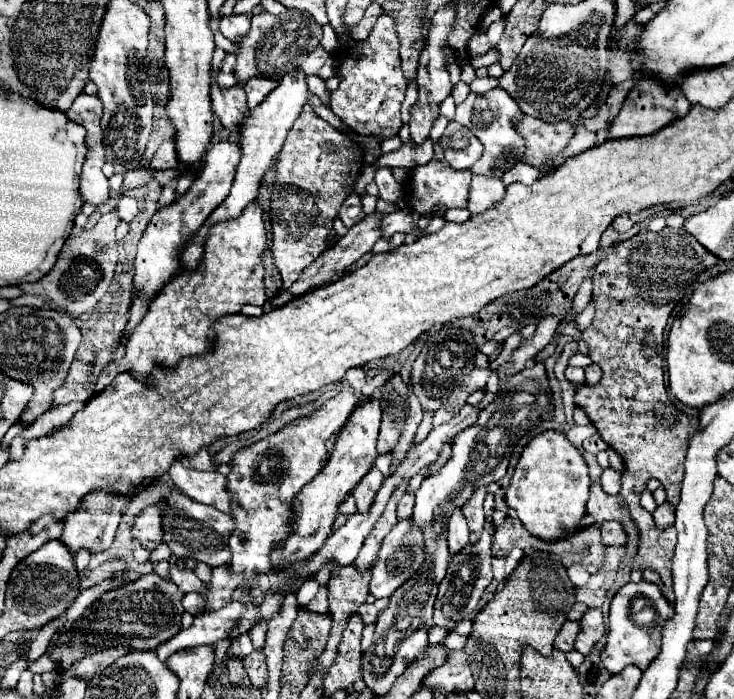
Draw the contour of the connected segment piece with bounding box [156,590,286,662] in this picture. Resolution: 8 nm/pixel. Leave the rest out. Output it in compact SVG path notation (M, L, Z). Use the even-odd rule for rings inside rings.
M268 590L268 592L266 592L266 598L264 598L264 604L262 604L260 610L256 610L256 608L252 606L252 598L248 596L248 598L244 600L244 602L246 602L246 608L244 608L244 604L234 604L234 602L230 602L226 608L220 608L220 610L216 610L216 612L200 612L200 614L194 616L192 626L180 628L180 632L178 632L176 636L172 636L172 640L166 640L164 644L160 644L160 646L156 648L156 654L158 654L158 658L160 658L162 662L166 662L172 652L178 652L178 650L182 650L182 648L192 648L192 646L200 646L200 644L214 644L214 642L220 642L222 638L226 638L228 634L234 636L234 632L236 632L236 636L240 636L240 634L248 632L248 628L250 628L256 620L270 620L270 618L280 610L284 594L286 594L286 590L284 590L284 592L278 592L278 594L274 594L272 590ZM236 620L240 620L240 626L238 626L238 628L234 626Z

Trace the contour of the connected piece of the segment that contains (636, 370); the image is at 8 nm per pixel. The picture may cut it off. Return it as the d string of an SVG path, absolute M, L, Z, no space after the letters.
M684 228L636 234L614 244L610 254L594 268L592 304L596 314L592 324L582 332L582 340L590 350L588 356L602 368L602 380L594 386L578 386L576 408L586 412L602 440L624 460L626 470L622 472L620 496L640 532L632 568L650 568L658 572L658 586L672 604L670 560L676 546L676 528L670 526L660 530L654 524L654 516L640 506L640 494L650 478L658 478L666 488L668 502L678 504L684 478L684 456L700 422L680 412L668 398L662 368L664 326L696 276L716 262L718 258Z

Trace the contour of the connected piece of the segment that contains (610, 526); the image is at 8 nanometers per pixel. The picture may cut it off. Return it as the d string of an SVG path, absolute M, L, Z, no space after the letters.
M604 522L600 526L600 534L606 546L624 546L626 542L626 534L620 526L620 522Z

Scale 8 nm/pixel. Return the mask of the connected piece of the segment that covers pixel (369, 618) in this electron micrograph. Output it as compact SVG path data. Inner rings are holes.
M378 598L378 600L376 600L376 602L372 602L372 604L364 602L364 604L360 606L358 614L362 616L364 624L372 624L372 622L376 622L378 614L380 614L380 612L382 612L386 606L388 606L388 598Z

